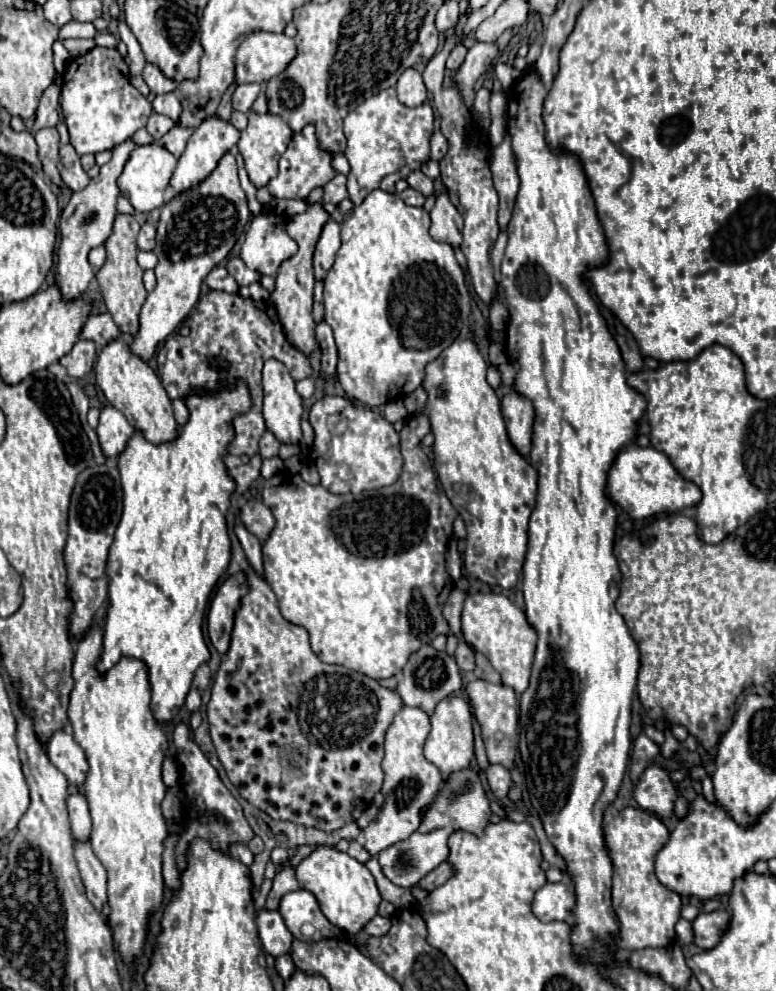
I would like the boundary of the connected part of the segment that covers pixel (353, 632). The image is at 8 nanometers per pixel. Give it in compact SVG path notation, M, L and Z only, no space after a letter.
M405 424L405 428L401 430L401 454L405 458L403 464L403 472L399 476L399 480L391 486L379 488L379 490L369 490L369 492L361 492L361 494L331 494L327 488L323 488L321 484L307 484L301 476L289 474L285 476L285 472L269 478L263 486L263 502L271 508L273 516L275 516L275 528L271 532L271 536L265 540L263 544L263 566L265 566L265 580L269 582L269 586L273 588L281 614L285 620L289 620L291 624L303 626L309 636L311 636L311 648L313 652L327 664L339 664L345 666L349 670L361 672L369 678L381 680L381 678L391 678L395 674L399 674L403 670L403 666L407 664L407 658L419 650L419 646L423 644L431 644L439 634L449 634L449 624L443 618L443 606L447 602L447 598L443 596L445 586L451 582L447 570L445 570L445 548L449 538L453 536L453 520L457 518L457 510L453 508L453 504L449 502L449 498L445 496L445 492L437 486L437 478L433 472L433 466L427 458L427 454L421 450L421 440L423 440L425 432L419 432L417 424Z

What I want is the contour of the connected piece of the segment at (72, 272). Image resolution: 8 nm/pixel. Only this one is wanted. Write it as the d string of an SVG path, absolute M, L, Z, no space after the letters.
M131 140L119 144L113 148L113 158L105 166L101 166L101 172L97 178L91 178L89 186L81 192L73 192L71 200L61 212L59 218L59 232L61 232L61 242L57 248L57 264L55 264L55 284L59 286L61 294L67 300L75 300L85 294L93 274L93 268L87 260L89 250L105 244L105 240L111 236L113 230L113 220L117 216L117 198L119 198L119 188L117 188L117 178L123 172L123 166L127 162L129 152L135 148Z

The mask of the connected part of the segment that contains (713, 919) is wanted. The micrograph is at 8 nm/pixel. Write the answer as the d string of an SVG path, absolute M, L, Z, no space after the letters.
M715 910L711 914L701 912L693 922L695 944L703 950L717 946L719 938L723 936L723 930L727 930L727 918L731 918L727 910Z

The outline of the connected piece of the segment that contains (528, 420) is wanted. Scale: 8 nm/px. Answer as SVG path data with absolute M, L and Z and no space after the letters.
M511 392L501 400L501 412L507 424L507 434L515 450L523 454L523 458L531 452L531 434L533 434L533 418L535 410L527 398Z

